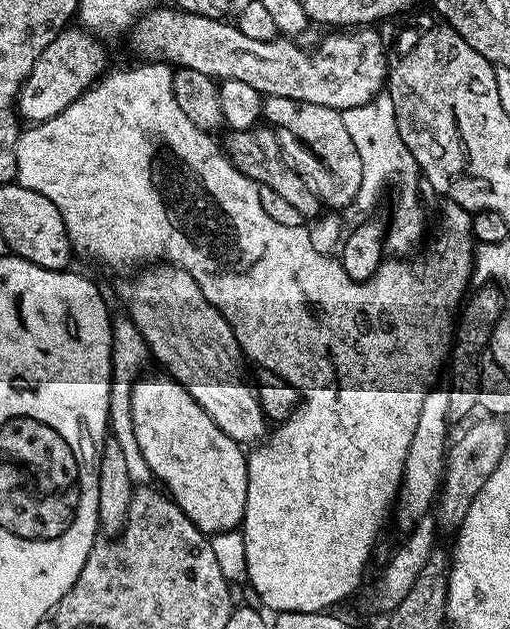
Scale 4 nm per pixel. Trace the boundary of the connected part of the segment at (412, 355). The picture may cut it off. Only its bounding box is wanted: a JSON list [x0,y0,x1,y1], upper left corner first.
[17,61,475,613]

